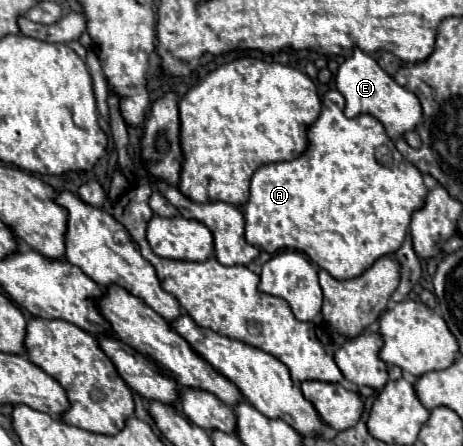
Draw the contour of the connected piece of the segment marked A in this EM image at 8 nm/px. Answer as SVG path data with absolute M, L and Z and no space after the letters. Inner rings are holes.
M329 90L323 96L319 118L307 126L307 150L291 162L261 166L251 178L249 200L245 204L245 240L251 246L263 248L269 254L279 250L303 252L337 280L355 278L377 258L397 252L407 234L413 210L421 208L427 196L421 172L397 152L393 140L385 134L383 124L369 114L347 118L343 108L345 98L341 92ZM379 146L389 146L393 154L391 166L381 166L375 160L375 150Z

